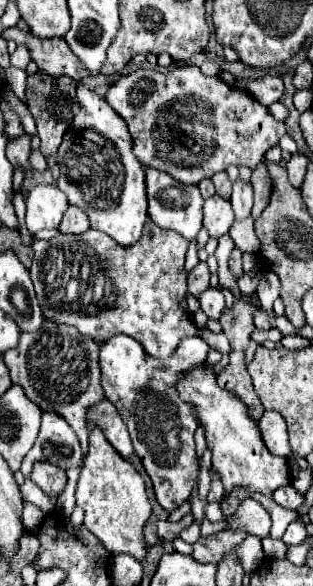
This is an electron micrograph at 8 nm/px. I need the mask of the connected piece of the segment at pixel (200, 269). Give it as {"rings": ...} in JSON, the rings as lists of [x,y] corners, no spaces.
{"rings":[[[199,262],[199,264],[189,272],[189,276],[187,276],[189,292],[191,292],[195,298],[199,298],[199,294],[209,288],[209,276],[211,276],[211,274],[209,274],[209,268],[207,268],[205,262]]]}

